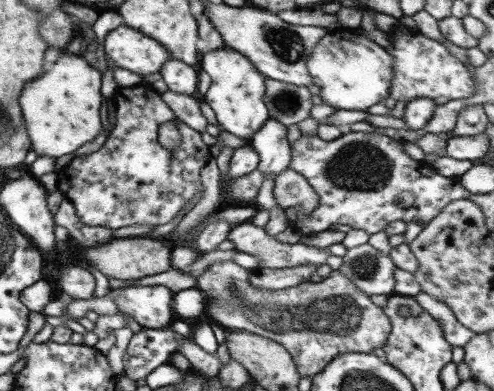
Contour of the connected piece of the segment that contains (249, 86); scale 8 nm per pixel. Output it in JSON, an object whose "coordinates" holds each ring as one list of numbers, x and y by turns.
{"coordinates":[[230,47,205,53,202,56,202,70,212,78,212,85,201,100,216,113,221,128,243,139,252,138,269,119,268,108,263,100,265,77,248,58]]}

